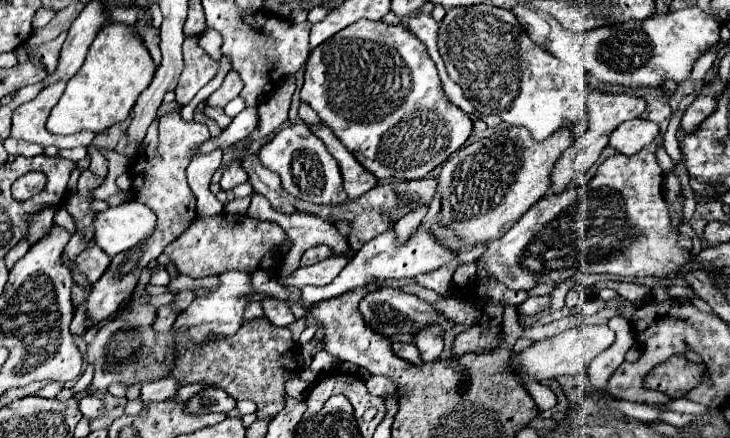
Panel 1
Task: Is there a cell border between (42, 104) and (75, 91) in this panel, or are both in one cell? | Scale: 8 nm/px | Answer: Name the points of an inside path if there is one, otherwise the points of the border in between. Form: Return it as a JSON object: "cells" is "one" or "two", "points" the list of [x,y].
{"cells":"two","points":[[67,81],[62,97],[50,112],[46,128],[50,132],[59,135],[70,135],[86,130],[91,130],[96,134]]}

